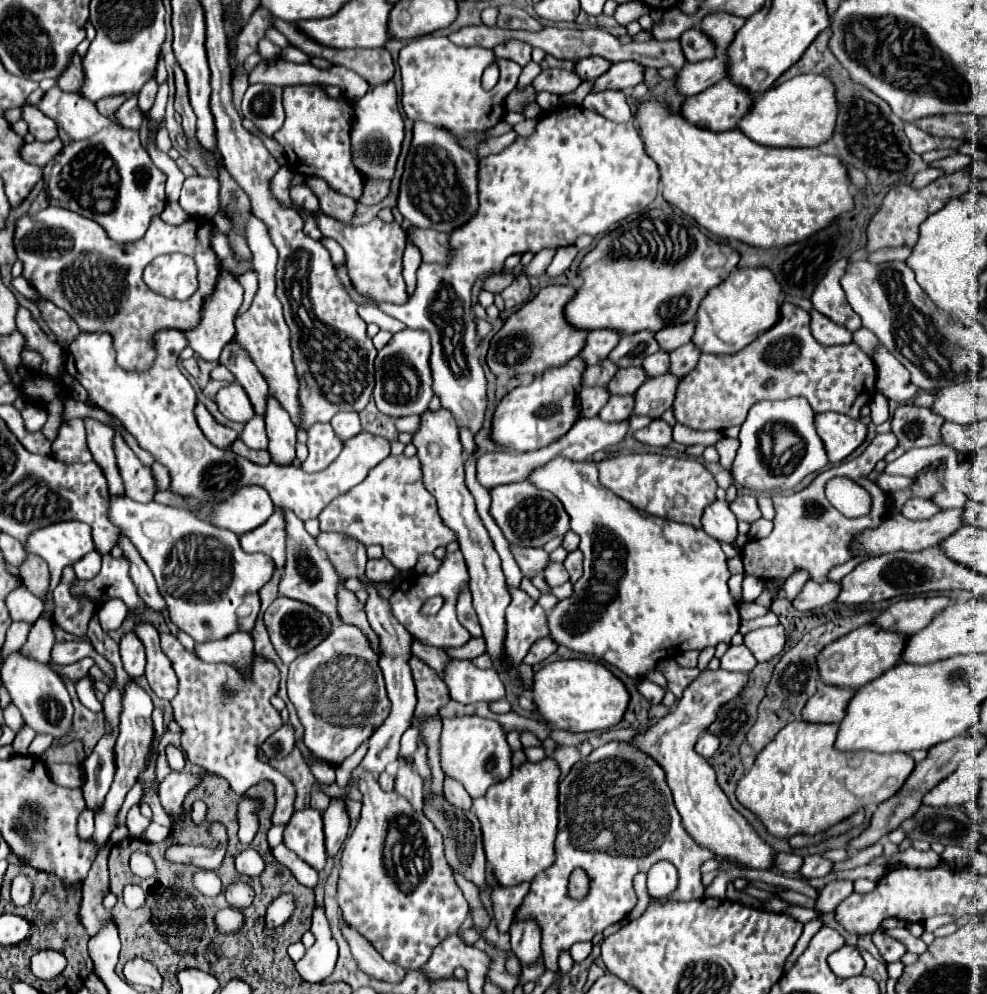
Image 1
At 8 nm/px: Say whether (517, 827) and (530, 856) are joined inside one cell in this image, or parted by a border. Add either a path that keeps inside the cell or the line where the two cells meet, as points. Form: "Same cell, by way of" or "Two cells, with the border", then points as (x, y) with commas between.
Same cell, by way of (524, 842)

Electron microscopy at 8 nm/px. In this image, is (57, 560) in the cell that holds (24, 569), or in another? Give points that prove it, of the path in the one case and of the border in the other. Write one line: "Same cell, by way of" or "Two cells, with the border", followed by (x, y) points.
Two cells, with the border (26, 553), (37, 554), (48, 565), (50, 584), (47, 596), (42, 597), (42, 599)

